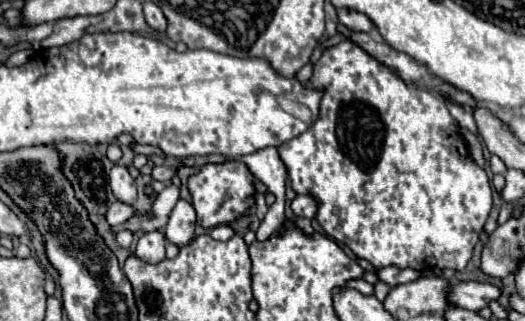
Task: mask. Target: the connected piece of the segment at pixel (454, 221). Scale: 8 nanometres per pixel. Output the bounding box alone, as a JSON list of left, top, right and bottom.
[279,41,493,271]

